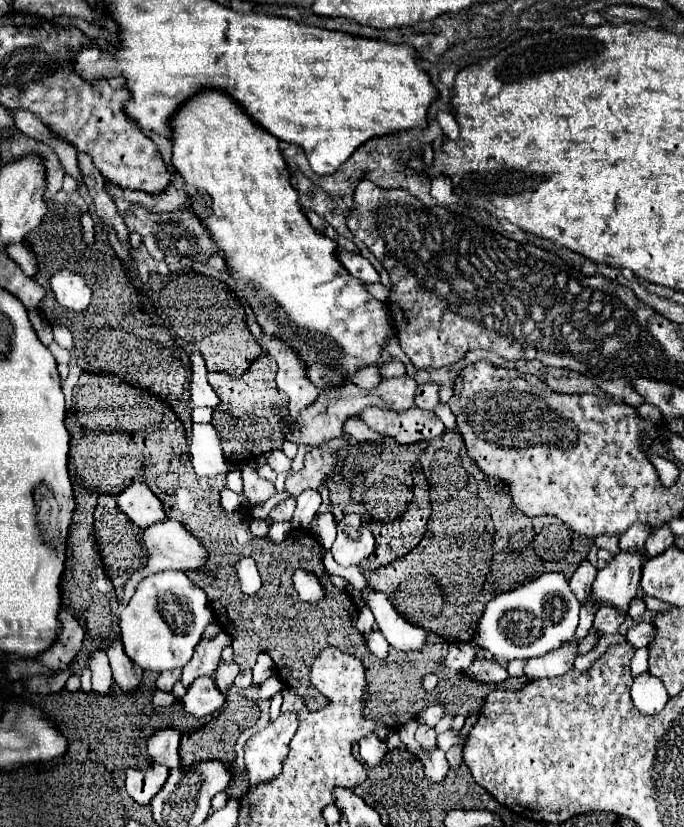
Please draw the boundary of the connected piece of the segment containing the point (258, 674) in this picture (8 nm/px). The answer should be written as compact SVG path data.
M260 651L260 655L258 655L258 659L256 659L256 665L252 668L252 681L253 679L257 679L257 683L255 685L260 685L263 683L268 677L272 677L276 675L279 677L279 673L276 665L274 665L274 661L272 661L272 657L268 655L268 653L264 653L264 651Z

